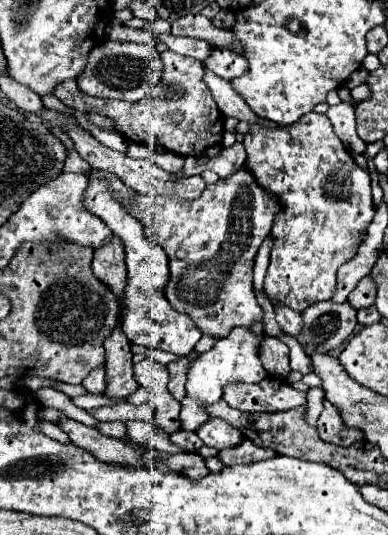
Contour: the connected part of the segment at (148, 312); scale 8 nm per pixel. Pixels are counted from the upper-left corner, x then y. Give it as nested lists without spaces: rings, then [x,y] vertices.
[[[88,179],[88,191],[86,203],[88,209],[94,211],[124,243],[126,249],[126,267],[128,267],[128,285],[126,285],[126,297],[124,297],[124,315],[122,315],[122,329],[126,337],[132,343],[144,345],[148,349],[162,349],[170,351],[174,355],[188,355],[196,343],[202,337],[202,331],[198,331],[198,325],[188,317],[170,307],[170,301],[166,299],[166,283],[170,281],[170,265],[168,255],[146,239],[144,227],[138,219],[128,215],[112,197],[108,191],[108,185],[104,181]]]

